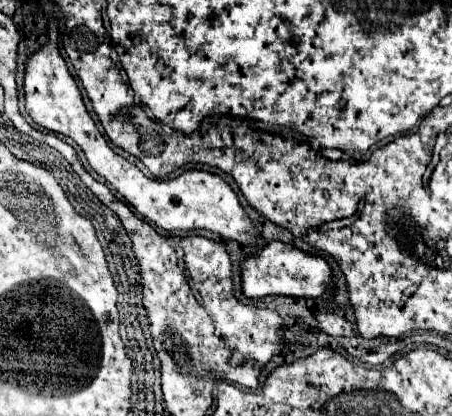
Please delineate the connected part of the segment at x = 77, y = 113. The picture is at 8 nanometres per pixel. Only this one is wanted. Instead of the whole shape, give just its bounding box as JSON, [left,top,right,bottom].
[23,17,261,247]

